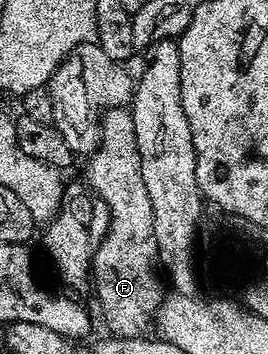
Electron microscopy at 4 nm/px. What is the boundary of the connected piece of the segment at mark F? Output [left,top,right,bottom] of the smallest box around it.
[88,107,163,323]

